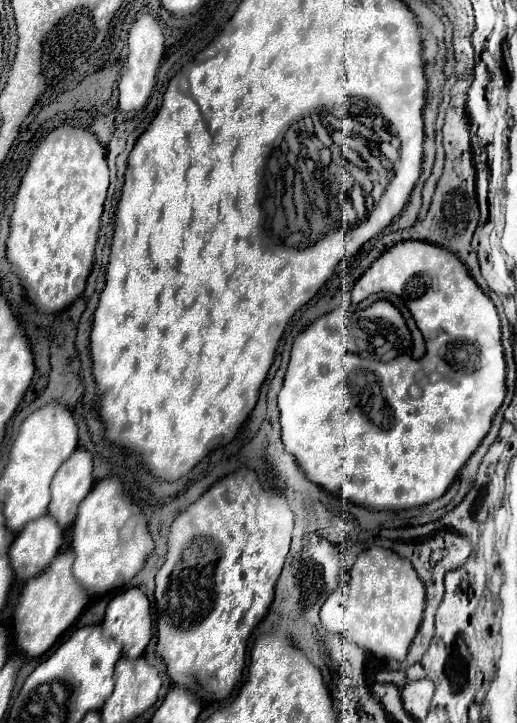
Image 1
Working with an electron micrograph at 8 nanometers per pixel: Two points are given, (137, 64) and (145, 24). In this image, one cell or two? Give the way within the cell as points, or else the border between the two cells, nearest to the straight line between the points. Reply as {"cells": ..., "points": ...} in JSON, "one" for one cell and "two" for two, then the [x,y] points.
{"cells":"one","points":[[138,45]]}

